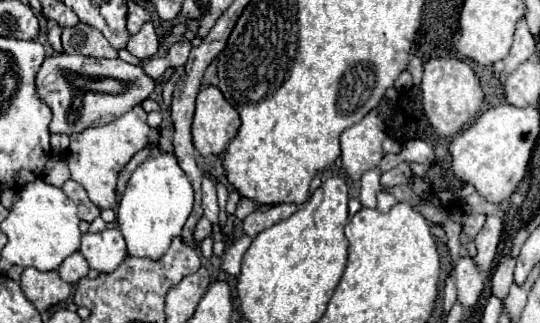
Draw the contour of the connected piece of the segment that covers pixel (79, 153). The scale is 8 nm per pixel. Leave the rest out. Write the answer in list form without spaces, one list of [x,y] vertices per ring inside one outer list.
[[[134,106],[126,114],[118,116],[116,120],[104,124],[104,126],[92,126],[84,132],[70,136],[70,148],[68,148],[68,164],[72,172],[72,180],[84,186],[90,200],[100,208],[112,208],[116,210],[116,180],[118,172],[128,164],[128,160],[144,146],[158,140],[158,130],[152,130],[146,124],[146,112],[142,106]]]

